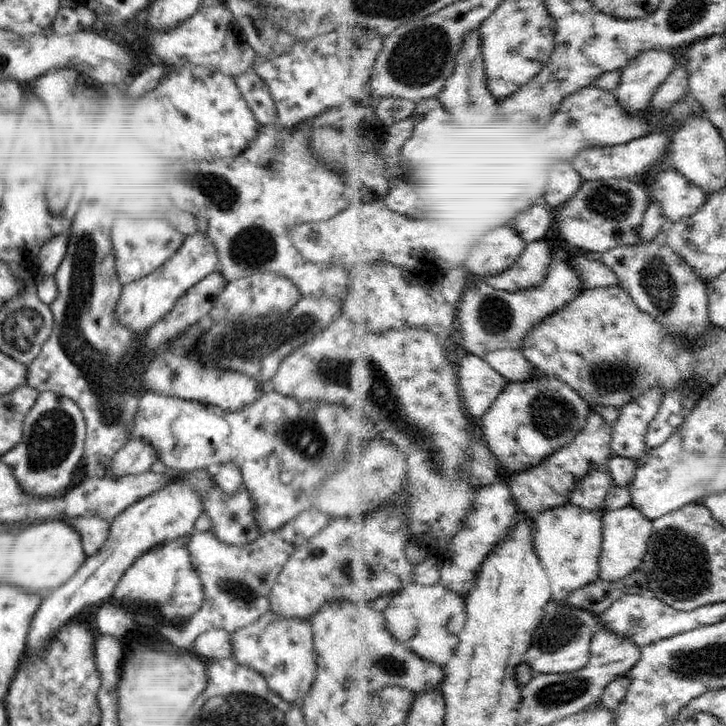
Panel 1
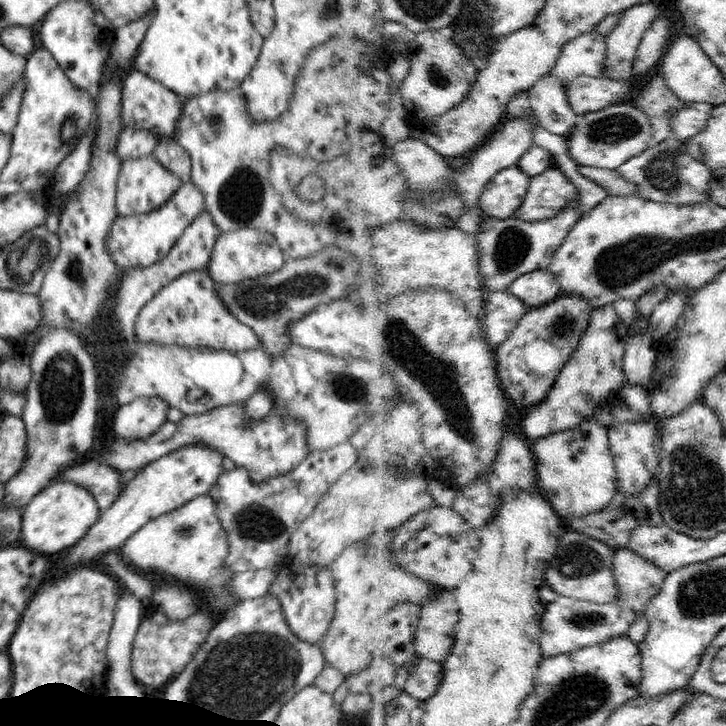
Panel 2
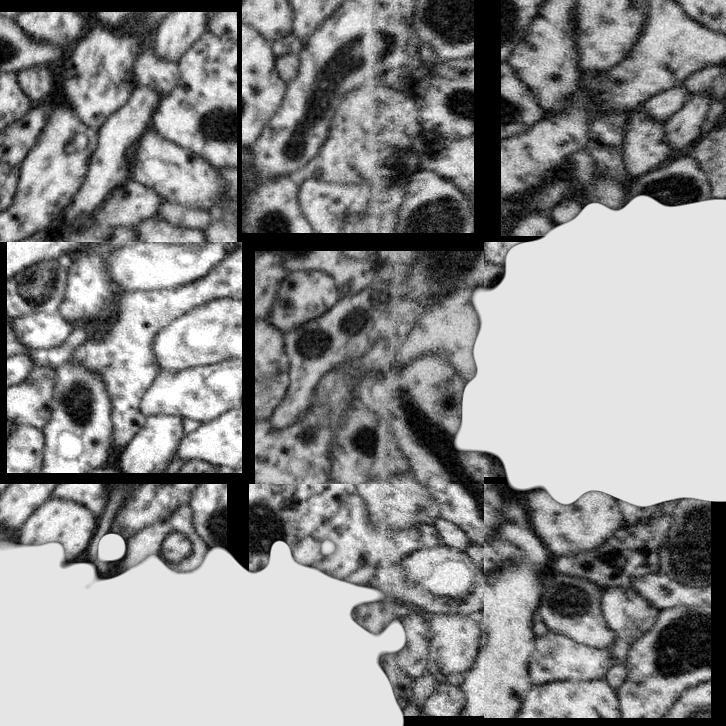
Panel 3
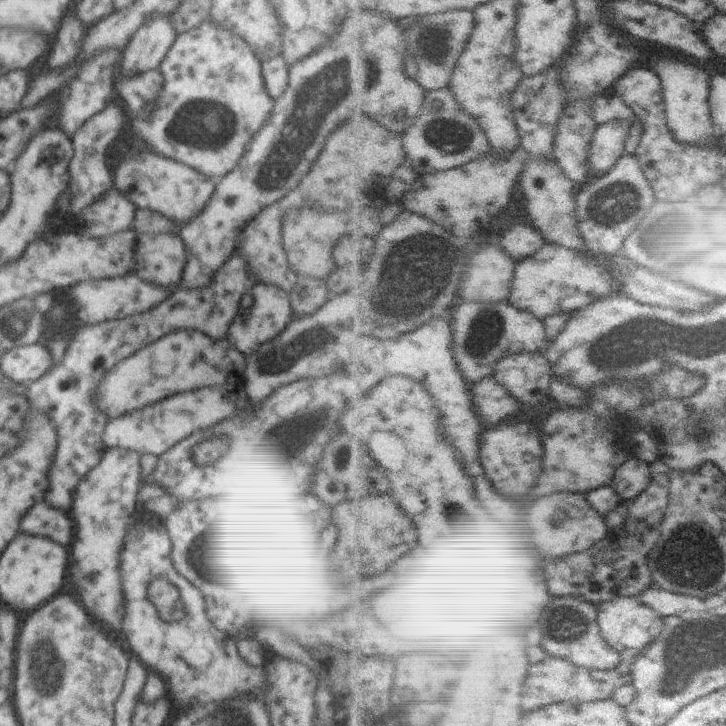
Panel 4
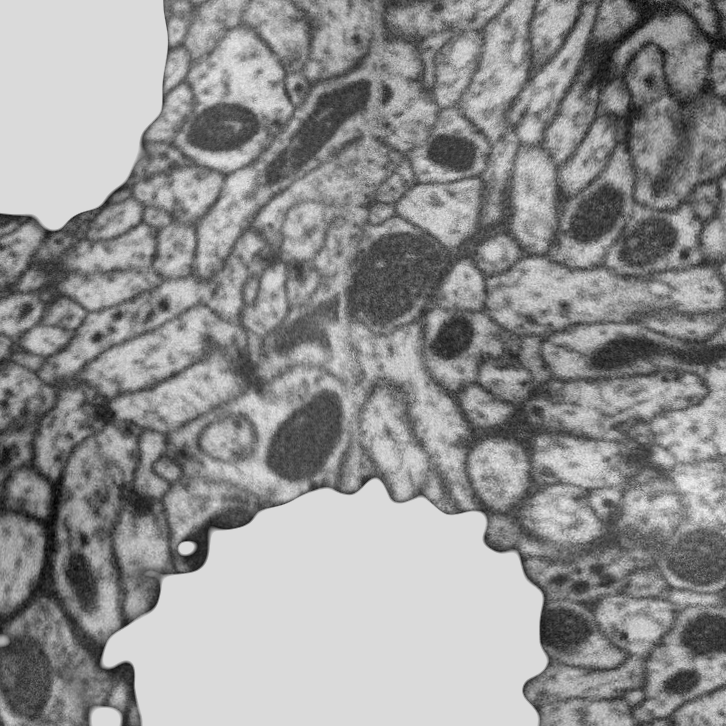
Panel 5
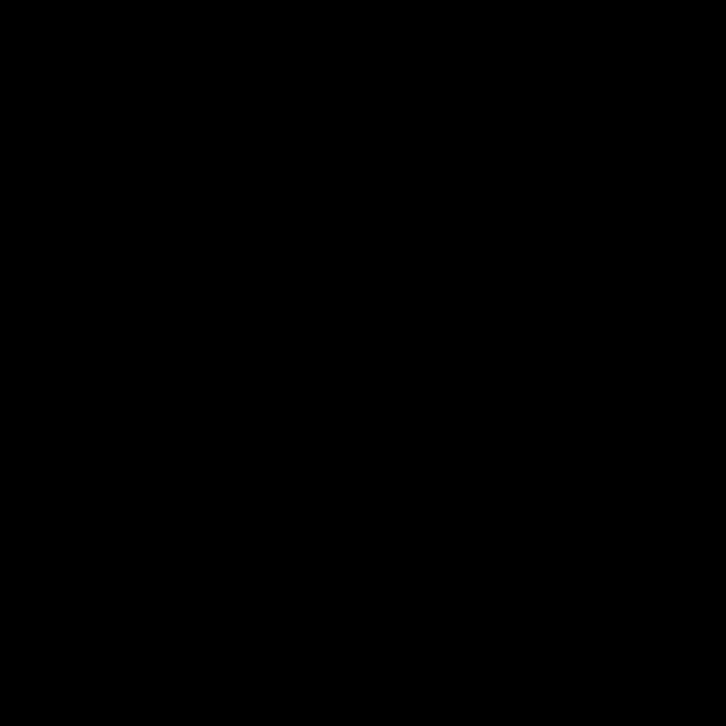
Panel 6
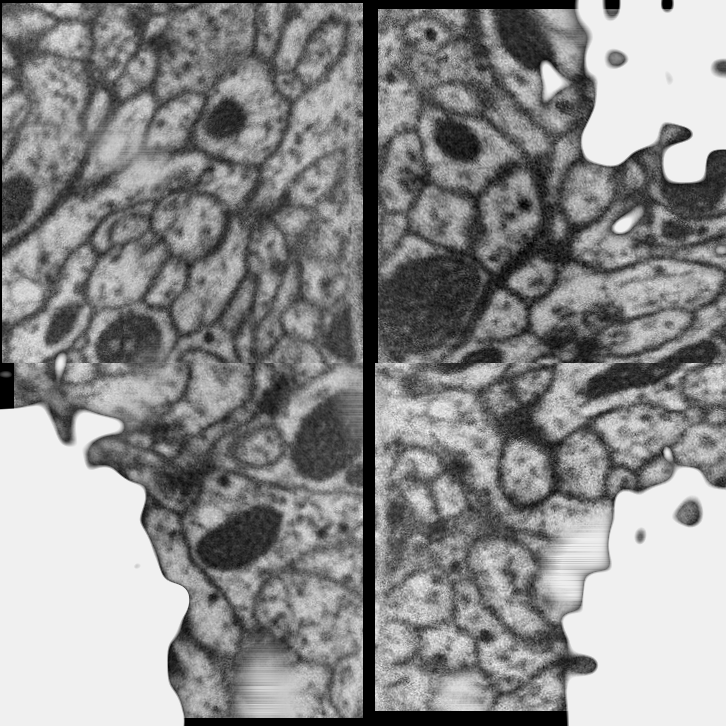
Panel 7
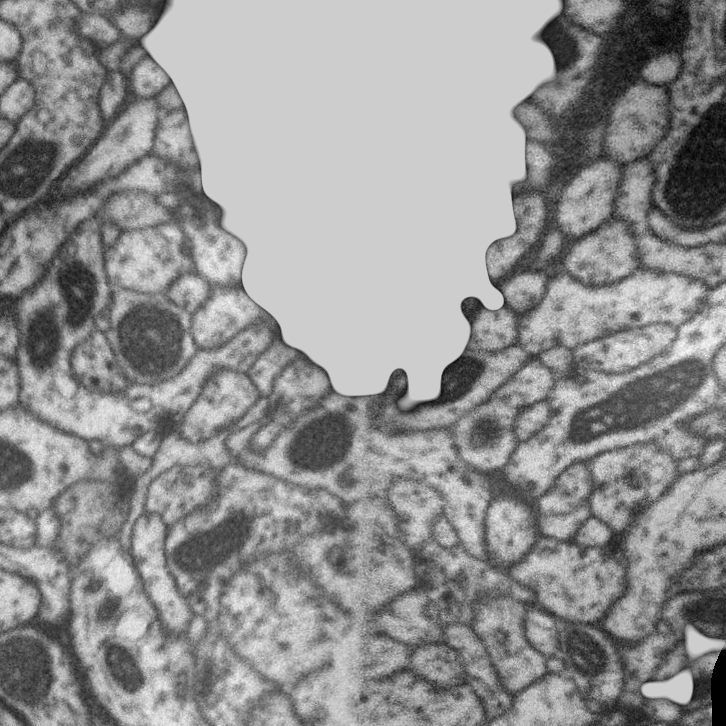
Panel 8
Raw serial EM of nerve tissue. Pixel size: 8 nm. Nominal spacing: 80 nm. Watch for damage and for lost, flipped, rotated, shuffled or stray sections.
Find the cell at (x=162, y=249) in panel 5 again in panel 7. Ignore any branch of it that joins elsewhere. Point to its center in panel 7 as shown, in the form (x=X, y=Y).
(x=171, y=280)

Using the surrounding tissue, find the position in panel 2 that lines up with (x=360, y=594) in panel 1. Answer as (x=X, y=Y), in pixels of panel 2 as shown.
(x=379, y=522)

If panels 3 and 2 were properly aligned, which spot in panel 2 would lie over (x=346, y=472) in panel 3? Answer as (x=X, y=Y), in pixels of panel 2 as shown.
(x=340, y=428)

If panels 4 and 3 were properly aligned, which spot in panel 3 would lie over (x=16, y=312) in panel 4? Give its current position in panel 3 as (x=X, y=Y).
(x=35, y=279)

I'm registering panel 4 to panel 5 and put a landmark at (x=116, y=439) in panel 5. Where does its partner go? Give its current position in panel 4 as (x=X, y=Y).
(x=116, y=470)

